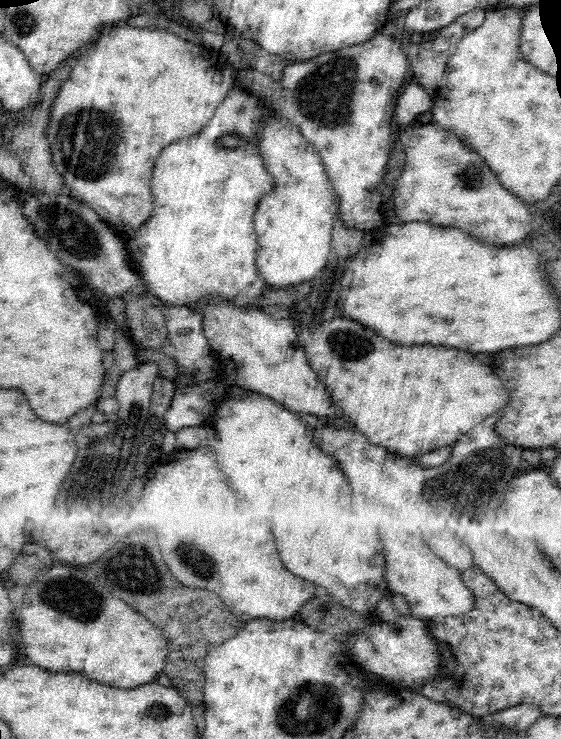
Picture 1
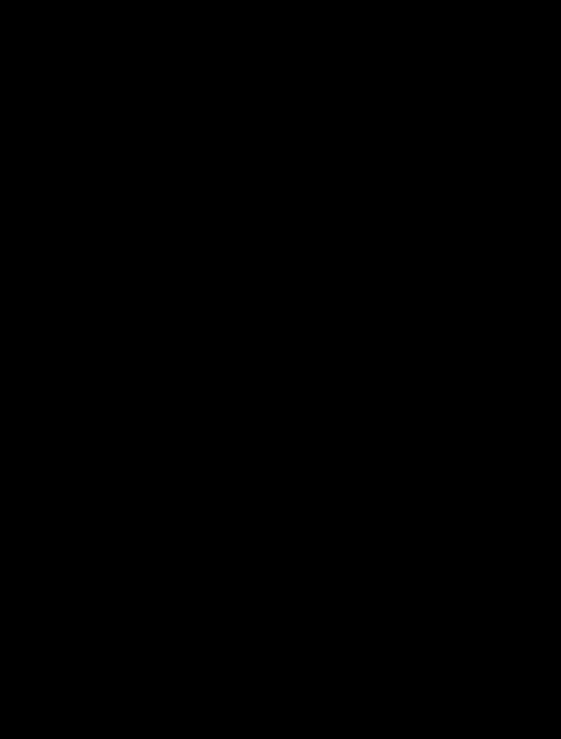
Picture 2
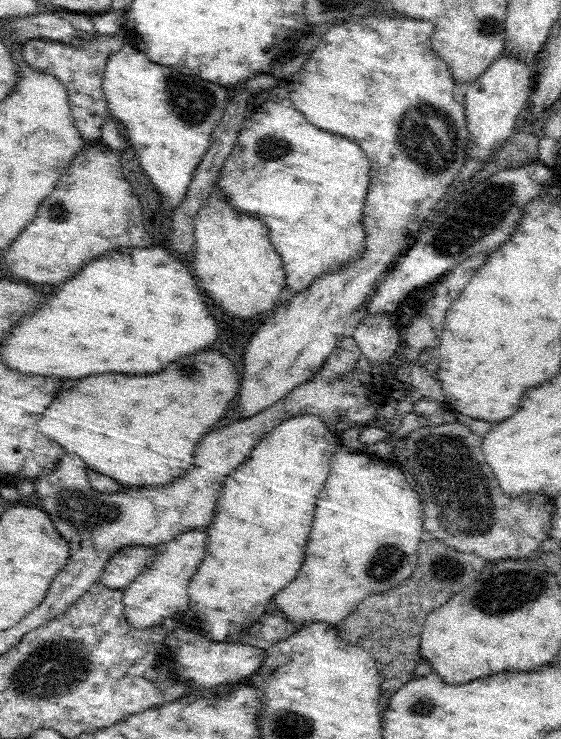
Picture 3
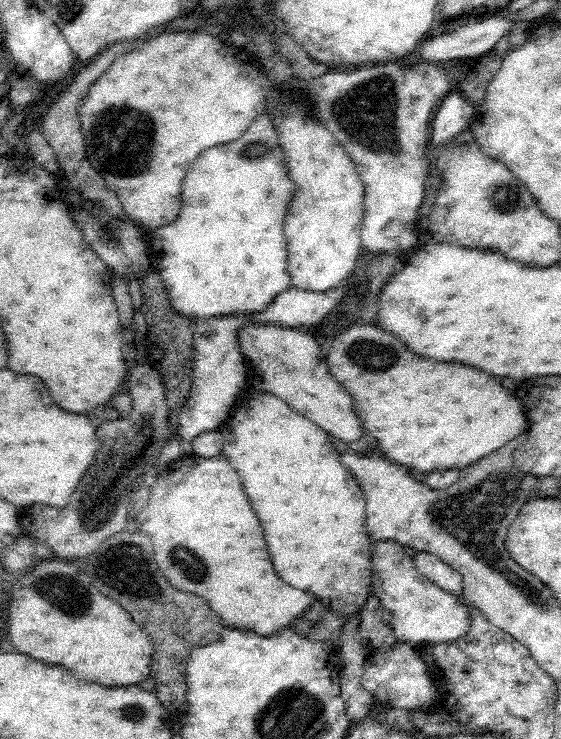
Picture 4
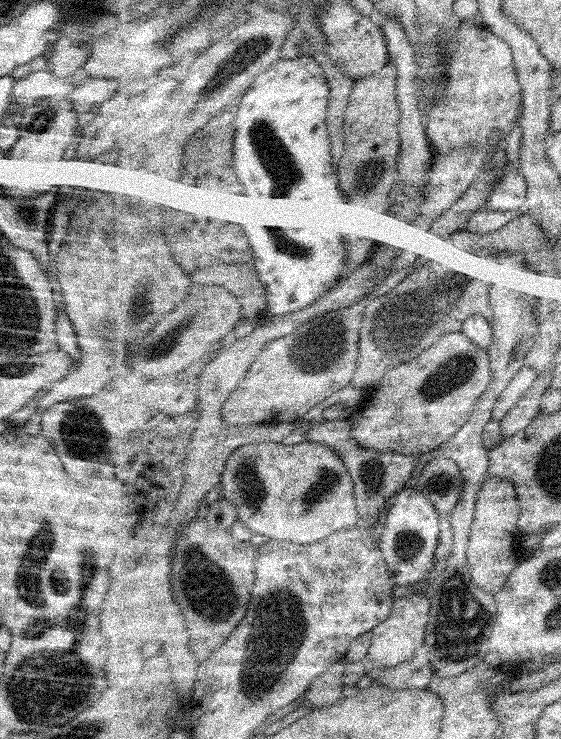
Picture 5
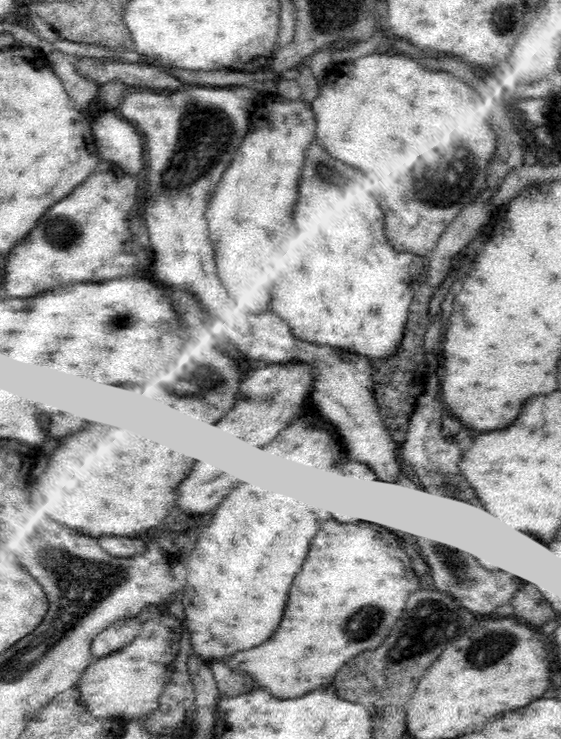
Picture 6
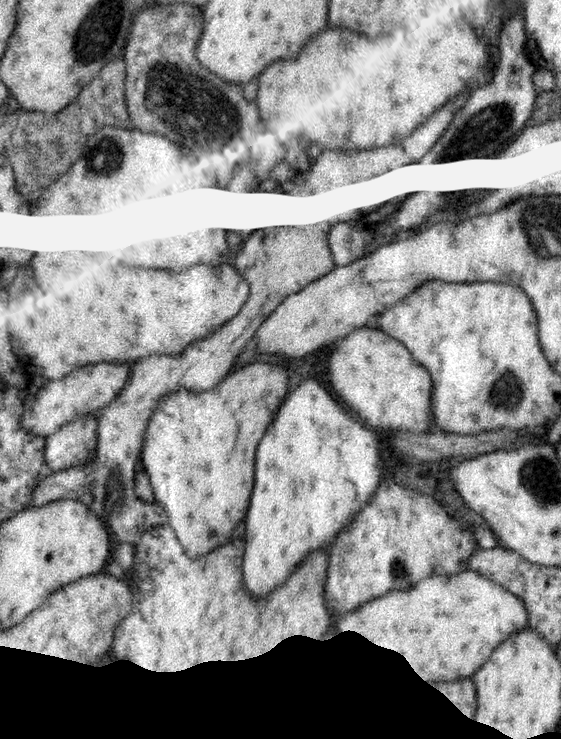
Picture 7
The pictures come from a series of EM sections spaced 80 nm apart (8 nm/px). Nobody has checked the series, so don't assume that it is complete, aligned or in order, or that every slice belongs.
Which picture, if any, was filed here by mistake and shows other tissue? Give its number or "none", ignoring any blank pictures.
5

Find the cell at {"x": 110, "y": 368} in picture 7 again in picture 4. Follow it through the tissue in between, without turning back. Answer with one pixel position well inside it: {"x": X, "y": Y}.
{"x": 424, "y": 615}

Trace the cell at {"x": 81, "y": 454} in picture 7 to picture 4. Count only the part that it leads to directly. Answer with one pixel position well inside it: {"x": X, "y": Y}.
{"x": 432, "y": 566}

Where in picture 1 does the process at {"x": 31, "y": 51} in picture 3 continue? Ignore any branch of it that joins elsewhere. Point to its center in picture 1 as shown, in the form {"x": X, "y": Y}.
{"x": 428, "y": 54}

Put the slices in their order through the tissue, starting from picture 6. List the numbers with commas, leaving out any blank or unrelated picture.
6, 4, 1, 3, 7

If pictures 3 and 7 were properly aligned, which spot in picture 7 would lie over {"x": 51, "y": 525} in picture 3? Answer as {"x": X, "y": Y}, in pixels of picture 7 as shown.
{"x": 95, "y": 525}

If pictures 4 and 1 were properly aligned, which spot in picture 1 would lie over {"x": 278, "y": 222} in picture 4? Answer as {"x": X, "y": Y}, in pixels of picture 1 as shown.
{"x": 247, "y": 213}

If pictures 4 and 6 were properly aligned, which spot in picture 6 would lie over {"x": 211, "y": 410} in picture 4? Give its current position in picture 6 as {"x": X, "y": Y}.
{"x": 357, "y": 438}

